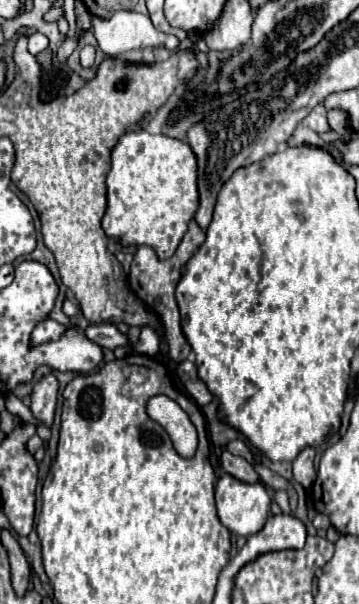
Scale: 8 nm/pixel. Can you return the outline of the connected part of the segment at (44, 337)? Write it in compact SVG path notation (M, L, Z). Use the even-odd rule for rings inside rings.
M48 317L40 323L36 323L36 327L32 331L30 347L36 347L40 343L48 343L48 341L56 341L56 339L60 339L60 335L64 335L64 331L68 331L68 325L62 325L62 323Z

